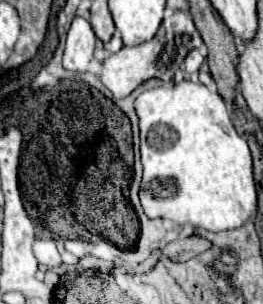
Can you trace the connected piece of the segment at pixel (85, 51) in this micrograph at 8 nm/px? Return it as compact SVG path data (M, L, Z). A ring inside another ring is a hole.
M76 16L66 38L64 68L72 72L86 72L94 58L94 46L96 46L96 34L90 22Z

